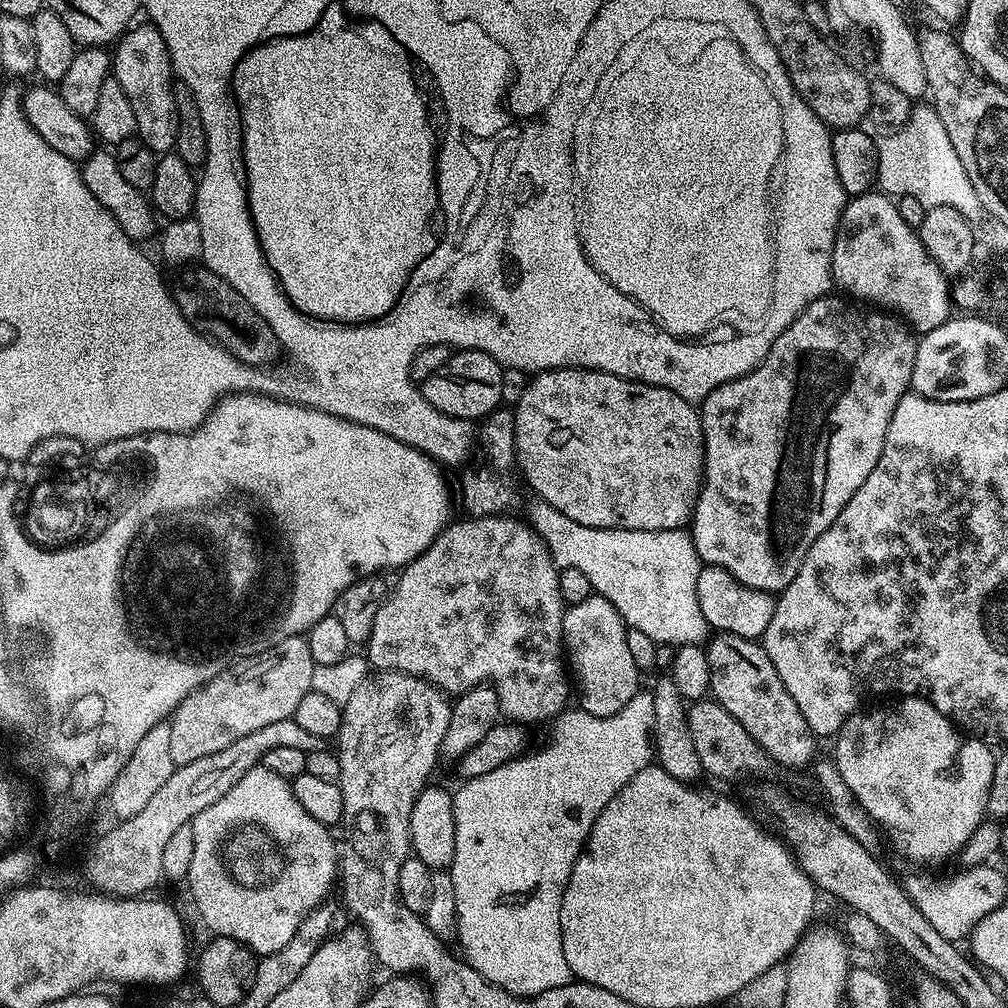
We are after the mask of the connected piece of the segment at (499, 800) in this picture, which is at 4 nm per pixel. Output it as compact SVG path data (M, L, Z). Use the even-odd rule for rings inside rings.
M641 690L636 693L618 714L613 716L592 716L586 711L565 710L560 713L555 721L556 733L552 736L552 741L545 746L541 752L524 754L512 760L496 770L492 770L482 777L465 779L460 789L455 789L452 805L454 806L454 862L451 866L452 881L454 882L454 902L458 906L456 915L456 935L455 939L460 940L459 951L463 959L482 978L486 978L492 984L504 988L507 992L521 998L531 998L537 996L539 992L545 992L551 988L560 988L563 984L569 983L573 979L570 966L566 966L566 954L562 954L562 930L560 929L560 911L562 910L562 894L566 890L566 882L572 873L574 862L579 858L584 850L584 843L588 840L590 830L602 814L602 810L638 774L638 770L649 767L650 761L654 756L654 744L650 739L652 736L652 723L654 722L654 706L652 705L651 691Z

